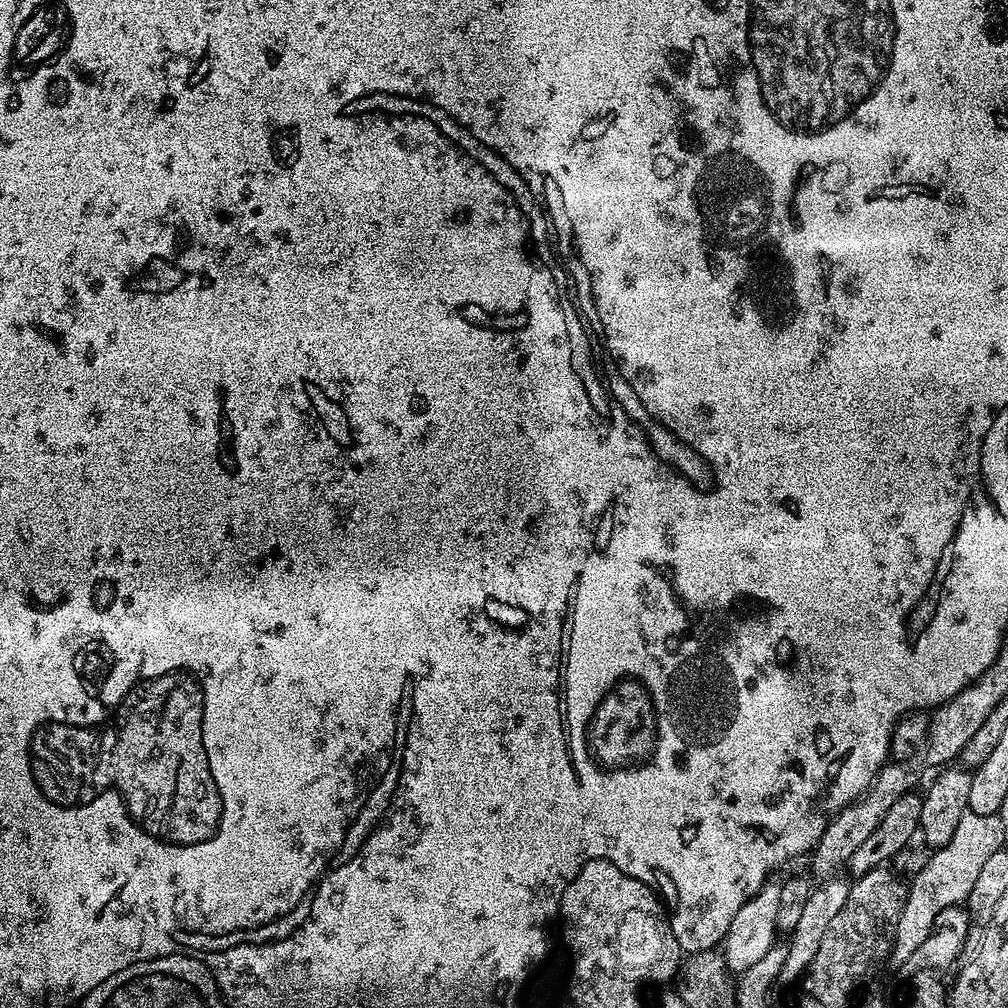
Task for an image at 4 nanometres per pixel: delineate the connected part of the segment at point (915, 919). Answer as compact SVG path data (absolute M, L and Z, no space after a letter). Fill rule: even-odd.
M971 810L962 814L958 830L954 830L954 838L931 853L932 857L925 862L924 869L913 878L912 889L903 897L896 923L894 956L897 961L910 958L910 954L926 942L942 910L957 907L967 899L970 886L974 886L974 878L978 878L978 870L982 870L986 858L1005 847L1004 836L1006 829L1002 826L1000 815L974 814Z

